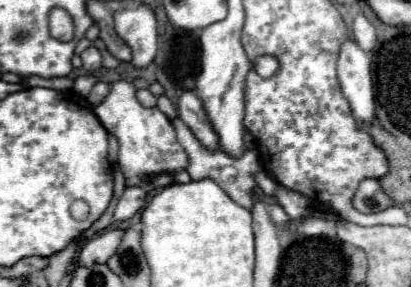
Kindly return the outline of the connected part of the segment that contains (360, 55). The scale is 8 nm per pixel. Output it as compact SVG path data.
M353 38L345 40L339 50L337 78L345 98L351 104L353 116L359 124L369 126L375 118L371 58Z

